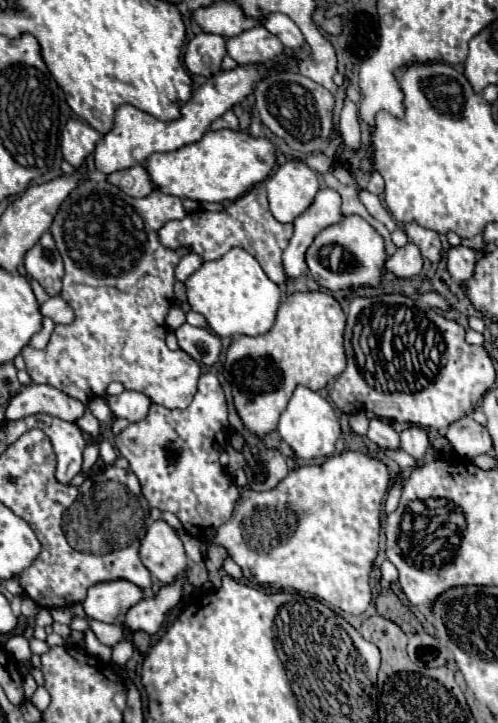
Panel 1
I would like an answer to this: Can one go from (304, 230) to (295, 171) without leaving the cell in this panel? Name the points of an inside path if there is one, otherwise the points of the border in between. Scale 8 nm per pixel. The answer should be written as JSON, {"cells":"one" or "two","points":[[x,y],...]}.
{"cells":"two","points":[[294,222],[309,207],[311,201],[314,200],[315,195],[322,187],[322,183]]}

